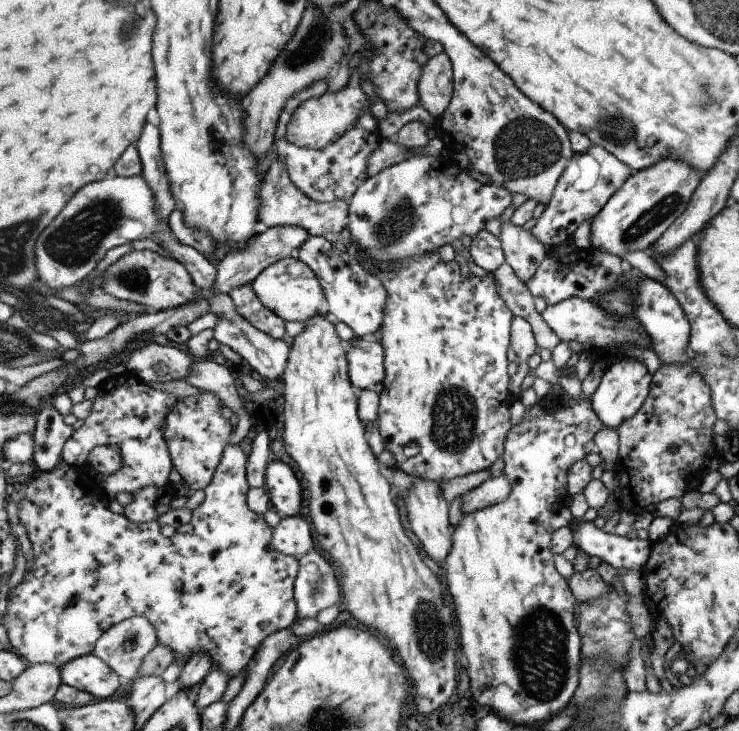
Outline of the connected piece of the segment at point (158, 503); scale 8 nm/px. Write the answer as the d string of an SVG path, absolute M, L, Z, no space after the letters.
M147 486L133 495L132 501L124 507L124 515L139 524L159 521L163 514L171 510L167 496L168 491L157 486Z

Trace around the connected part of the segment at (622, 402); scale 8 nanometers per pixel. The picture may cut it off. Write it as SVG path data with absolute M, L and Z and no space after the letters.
M623 357L615 361L606 371L599 388L592 396L594 410L607 429L618 429L626 420L633 418L643 404L647 390L649 390L649 372L645 370L643 364L639 364L639 359Z

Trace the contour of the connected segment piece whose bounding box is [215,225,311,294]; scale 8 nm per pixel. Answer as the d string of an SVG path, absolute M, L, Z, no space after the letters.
M277 226L268 227L262 233L251 238L247 245L239 250L229 252L217 265L218 281L215 288L219 292L227 293L239 286L250 284L271 264L275 264L284 258L290 257L293 250L300 249L309 237L310 232L303 226Z

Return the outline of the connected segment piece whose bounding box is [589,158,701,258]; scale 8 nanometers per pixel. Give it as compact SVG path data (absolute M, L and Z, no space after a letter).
M663 158L631 175L591 222L590 247L623 258L629 252L646 252L664 230L685 210L700 175L683 160Z

